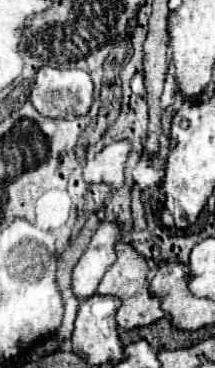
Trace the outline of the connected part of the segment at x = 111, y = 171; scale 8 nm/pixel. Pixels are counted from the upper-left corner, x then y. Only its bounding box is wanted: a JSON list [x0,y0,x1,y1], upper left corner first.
[83,141,131,189]

